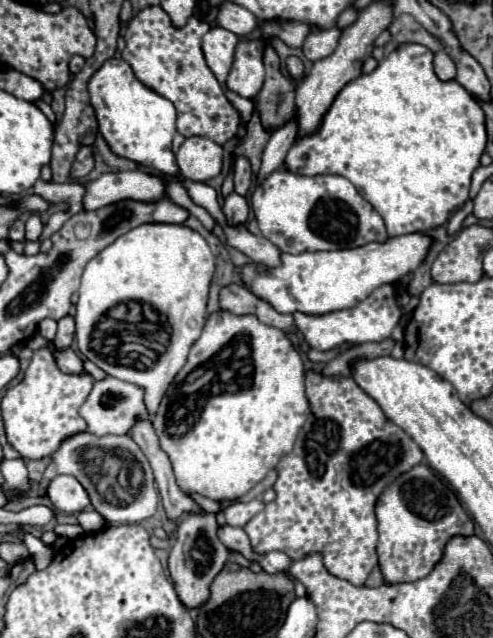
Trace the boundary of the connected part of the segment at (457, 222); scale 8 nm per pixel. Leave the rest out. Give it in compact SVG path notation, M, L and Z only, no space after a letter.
M468 200L452 218L450 218L450 222L448 222L448 234L456 234L458 230L460 230L460 226L462 226L462 220L468 216L468 214L472 214L472 200Z

